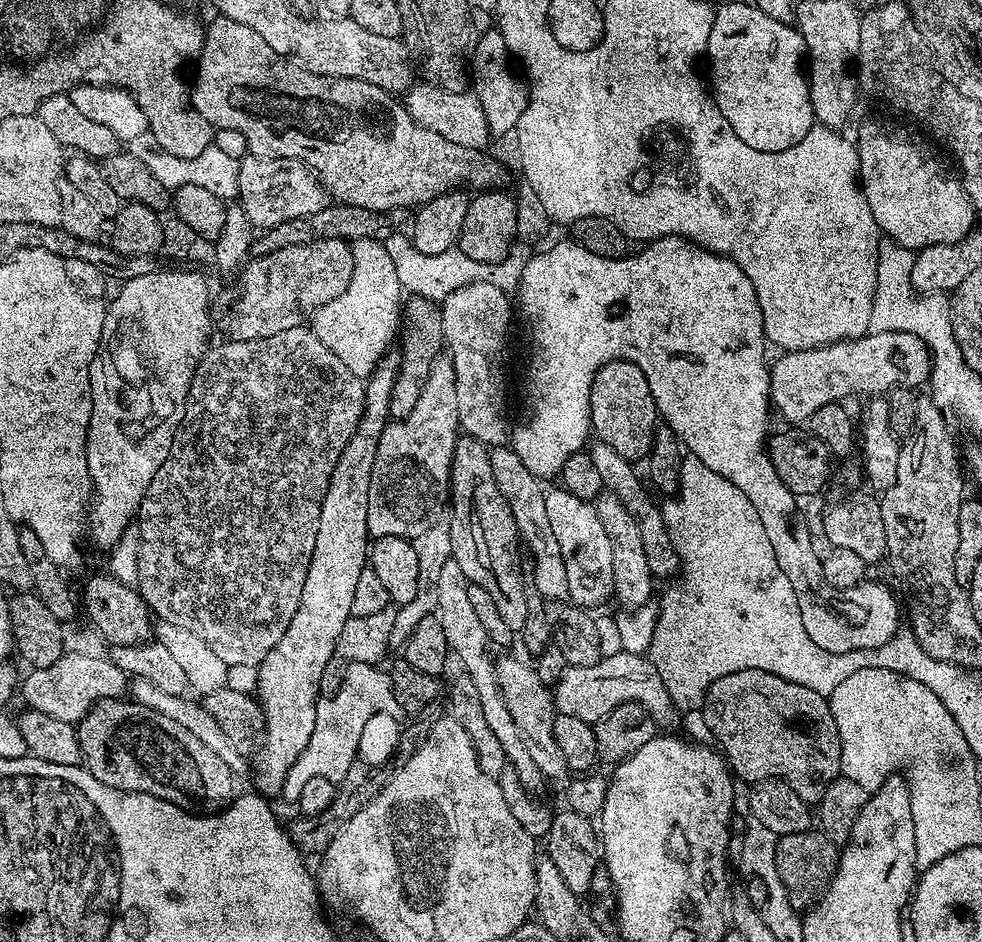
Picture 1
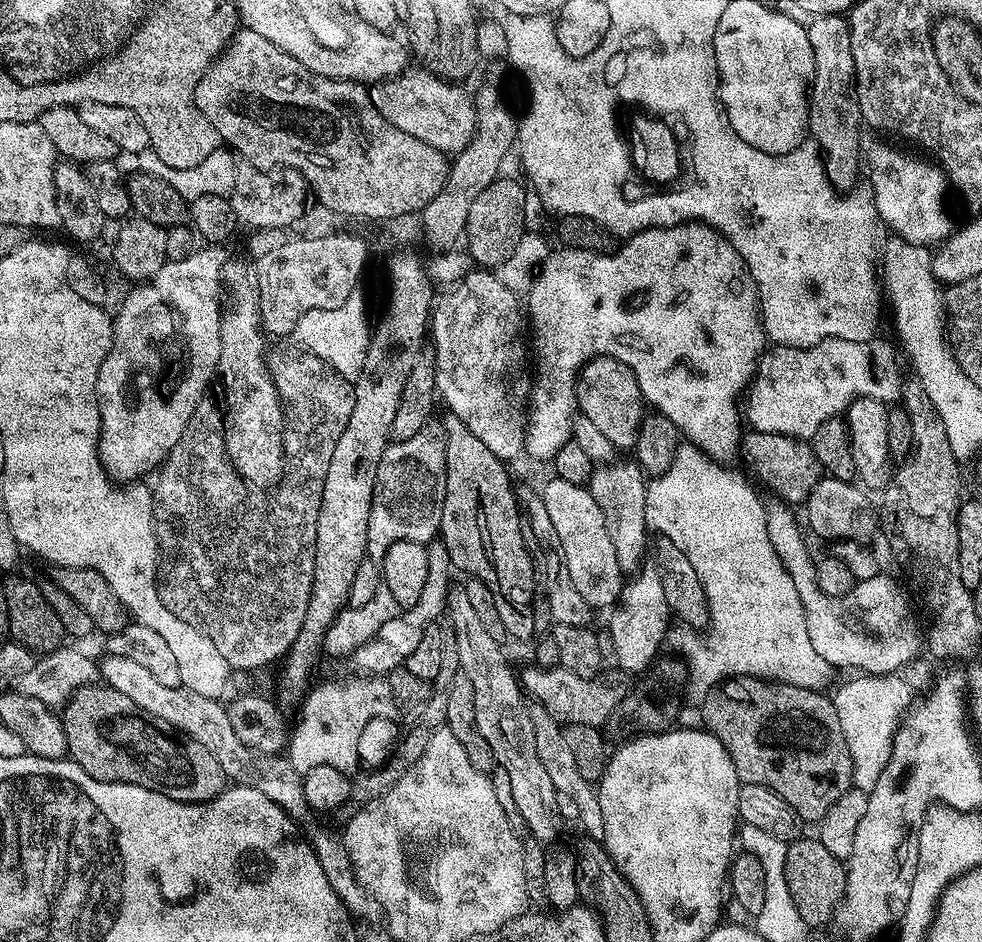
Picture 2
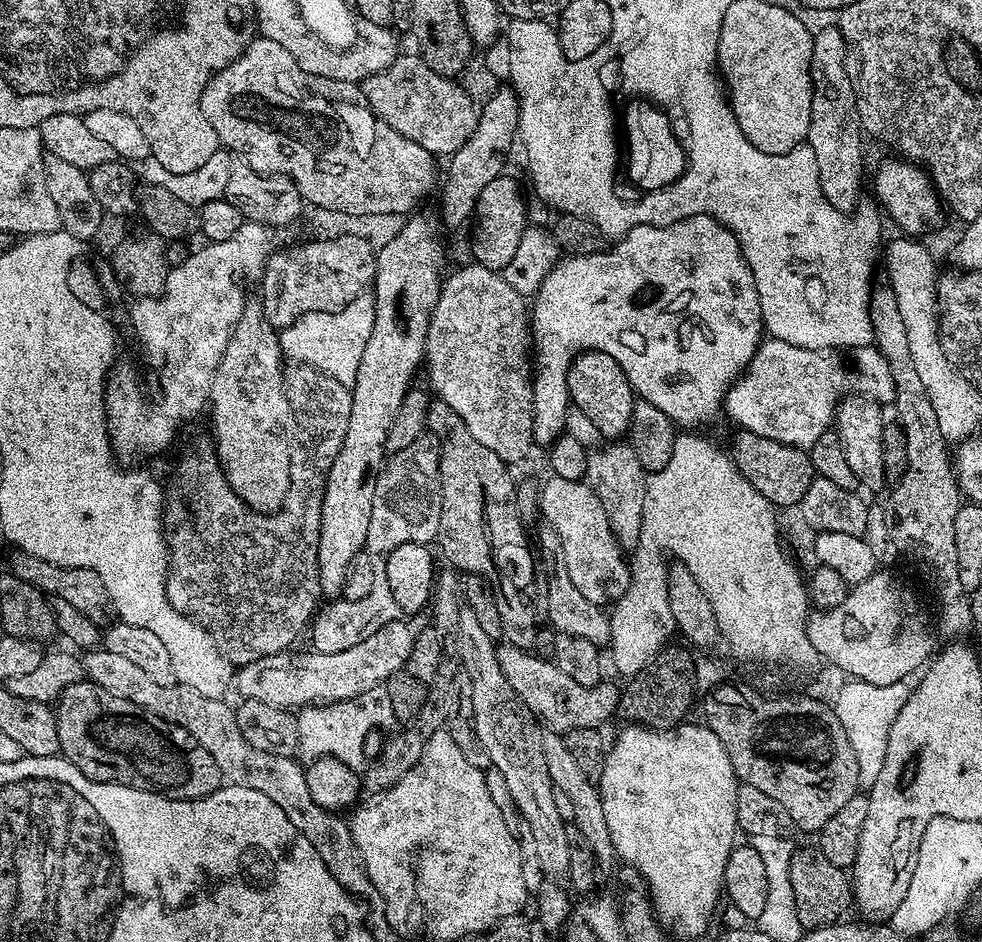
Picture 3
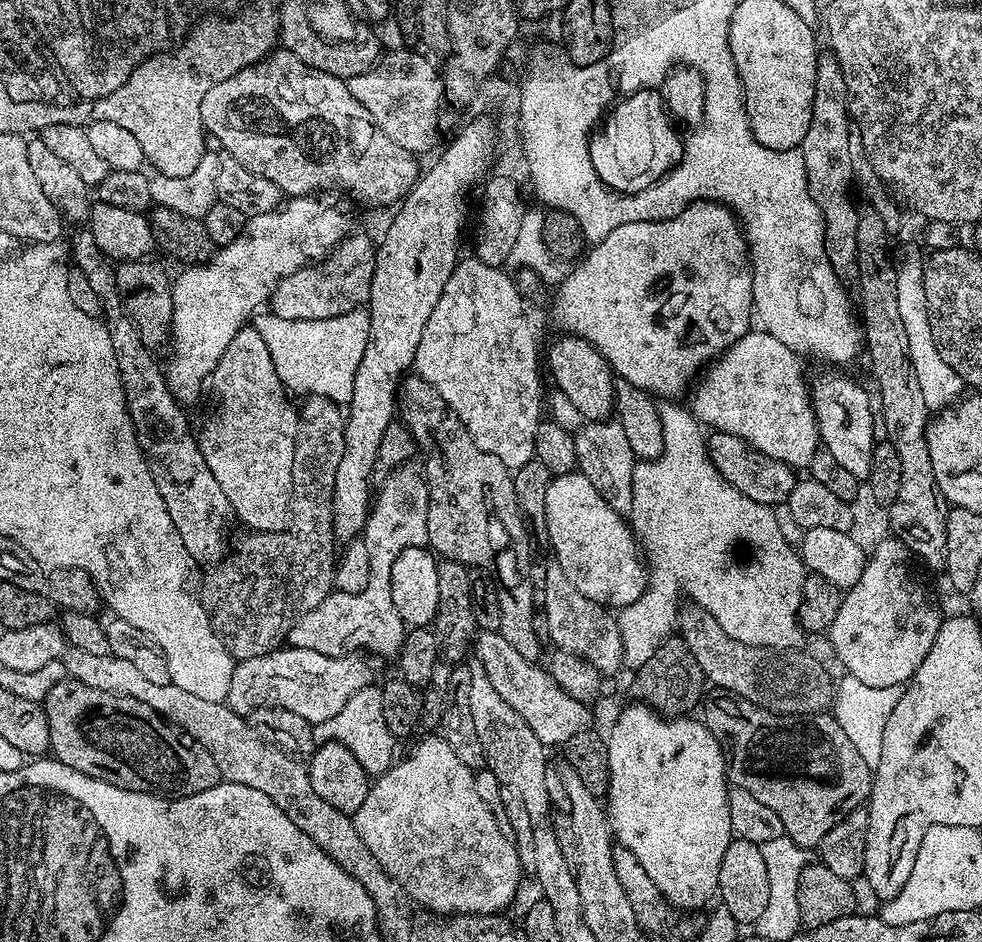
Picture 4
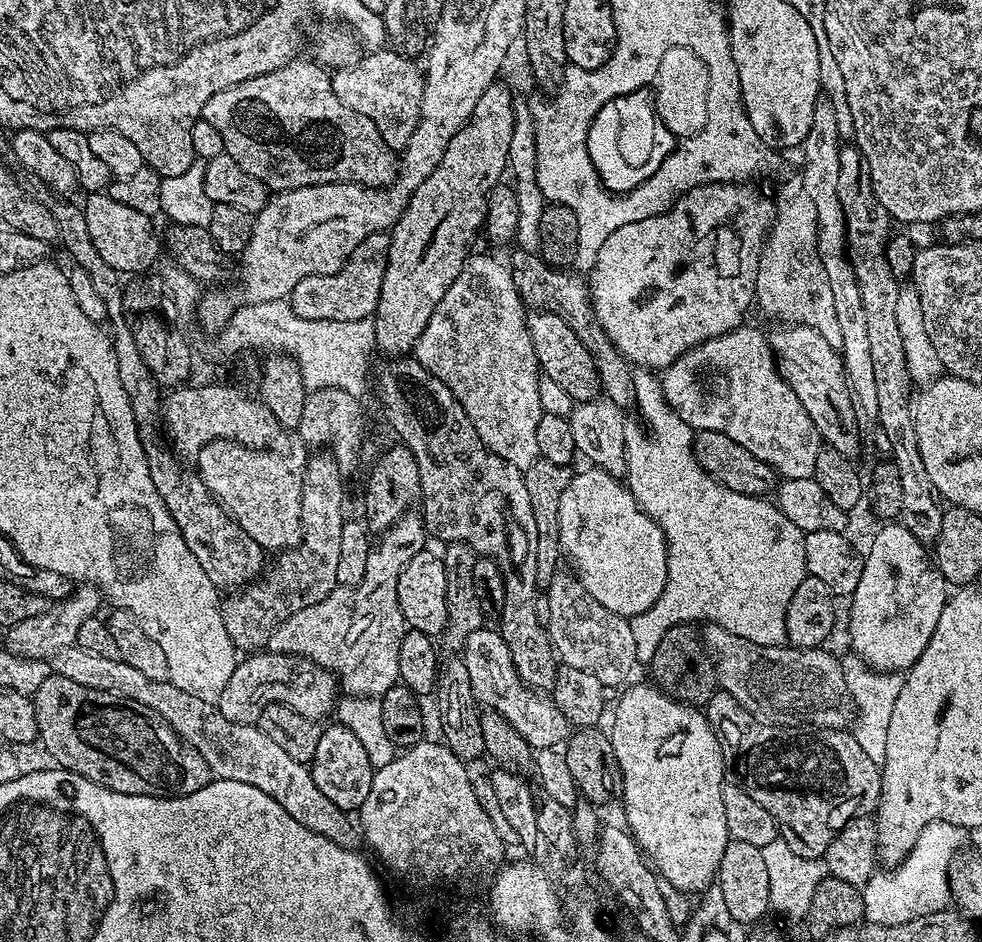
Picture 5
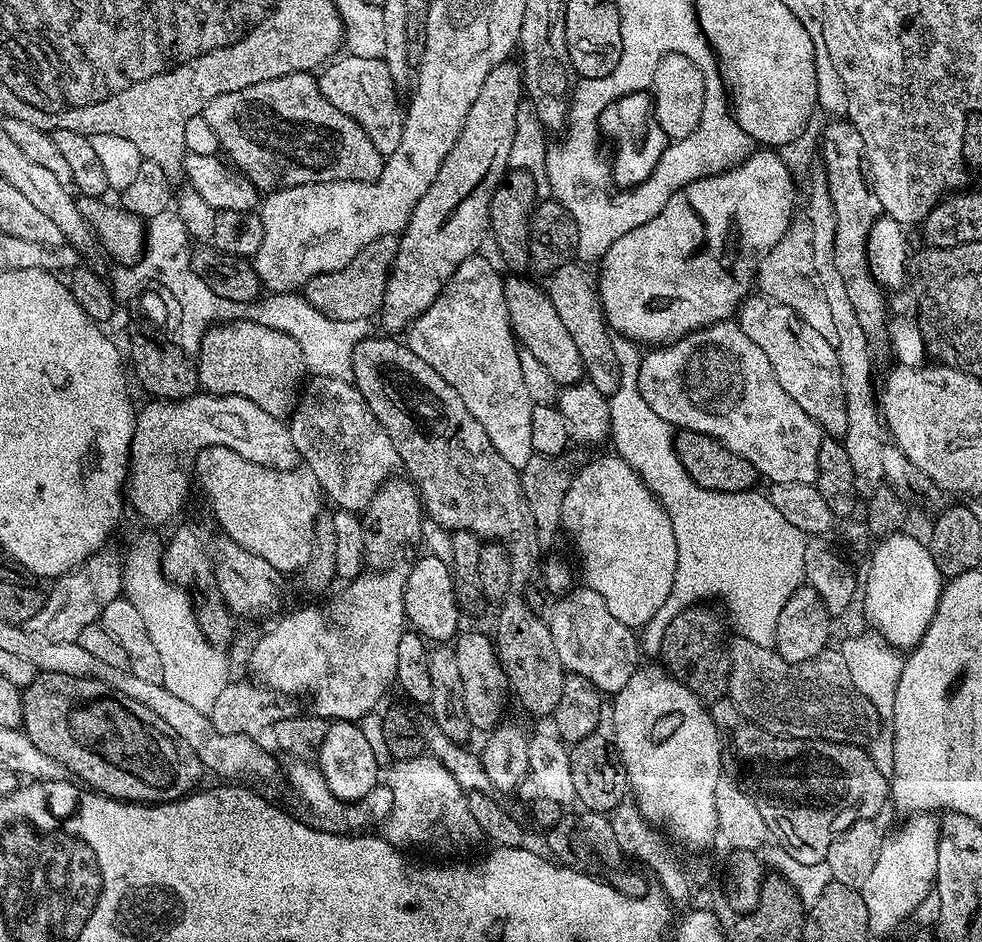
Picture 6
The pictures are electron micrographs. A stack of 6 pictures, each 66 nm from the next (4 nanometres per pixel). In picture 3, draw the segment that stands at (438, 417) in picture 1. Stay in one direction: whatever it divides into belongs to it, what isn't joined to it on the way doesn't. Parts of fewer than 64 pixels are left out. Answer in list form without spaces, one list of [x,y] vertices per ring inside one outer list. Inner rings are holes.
[[[421,438],[415,440],[410,446],[406,446],[402,450],[391,453],[385,459],[380,472],[376,475],[376,485],[374,486],[374,510],[370,510],[370,530],[368,531],[367,547],[384,548],[383,550],[391,550],[402,546],[403,544],[427,544],[431,545],[438,534],[438,522],[442,514],[442,478],[440,477],[440,450],[435,443],[427,444],[427,439]]]

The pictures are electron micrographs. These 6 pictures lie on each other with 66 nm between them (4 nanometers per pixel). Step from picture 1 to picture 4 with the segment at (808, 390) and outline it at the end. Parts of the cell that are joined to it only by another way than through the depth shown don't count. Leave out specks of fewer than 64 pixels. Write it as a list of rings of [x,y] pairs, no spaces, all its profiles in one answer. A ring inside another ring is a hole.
[[[763,330],[747,332],[707,369],[708,377],[700,393],[690,403],[690,411],[701,425],[709,429],[738,435],[764,454],[786,462],[791,468],[807,469],[812,463],[813,454],[821,447],[821,442],[816,411],[812,408],[810,384],[804,381],[804,364],[800,360],[803,360],[801,353],[792,352],[790,346],[782,346],[774,334]]]

